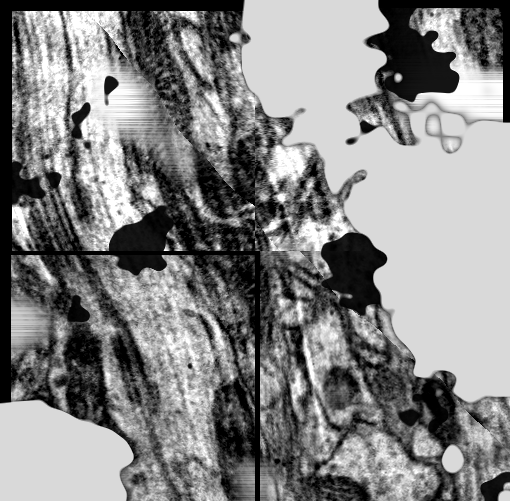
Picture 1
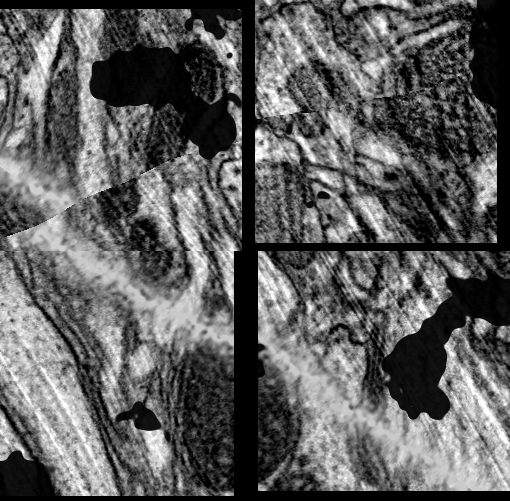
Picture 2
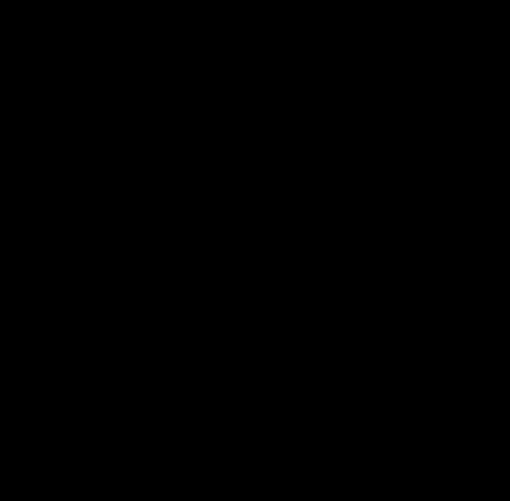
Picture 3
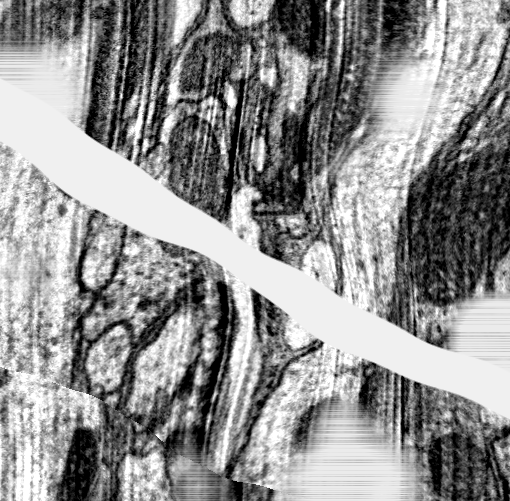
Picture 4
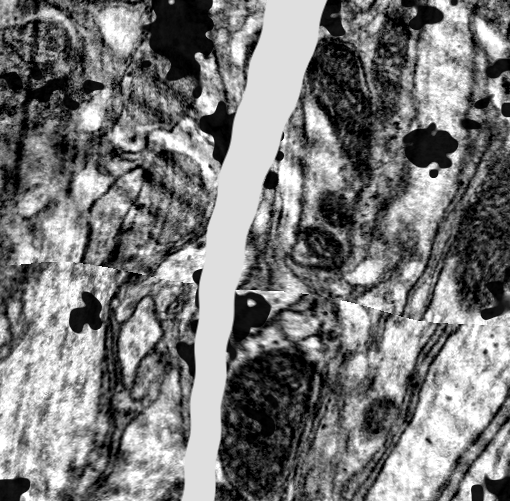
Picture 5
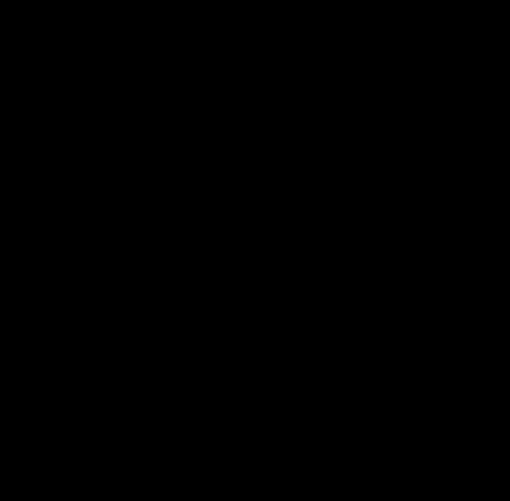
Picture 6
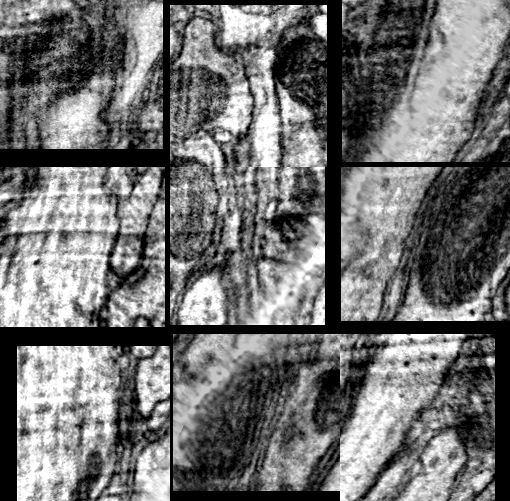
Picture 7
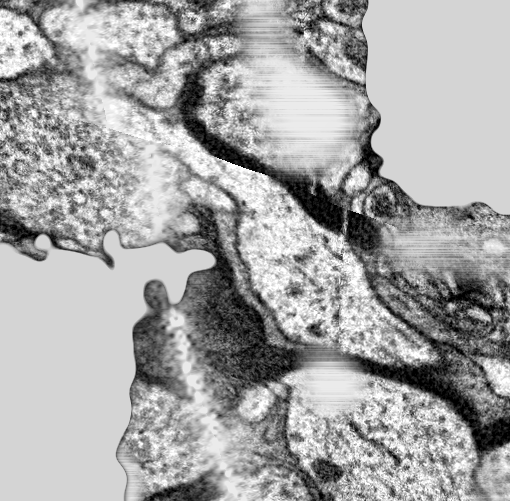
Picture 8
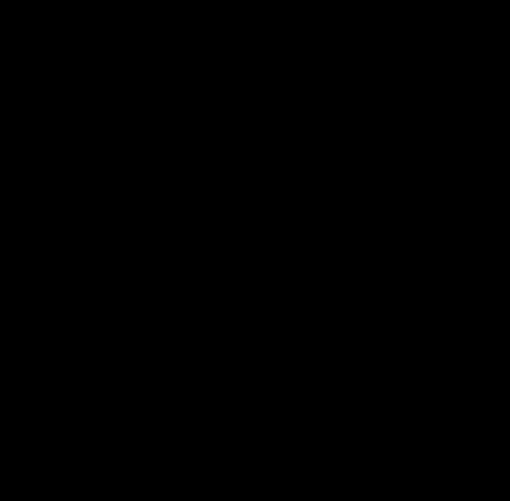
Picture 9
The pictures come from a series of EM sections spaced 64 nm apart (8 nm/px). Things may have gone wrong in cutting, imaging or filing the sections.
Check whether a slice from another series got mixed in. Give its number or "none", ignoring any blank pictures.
8

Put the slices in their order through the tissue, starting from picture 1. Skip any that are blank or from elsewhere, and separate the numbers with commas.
1, 4, 7, 5, 2

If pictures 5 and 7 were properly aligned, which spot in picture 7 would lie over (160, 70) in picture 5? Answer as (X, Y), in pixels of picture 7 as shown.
(188, 91)

